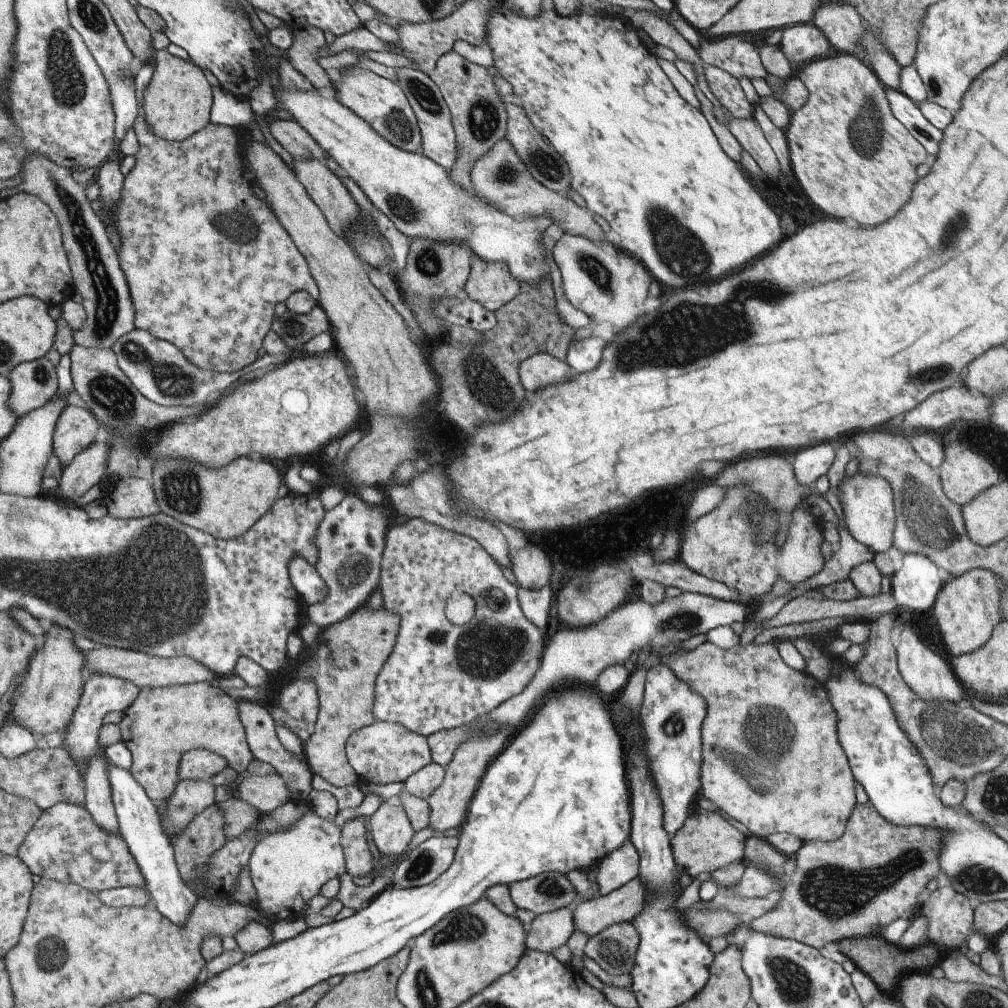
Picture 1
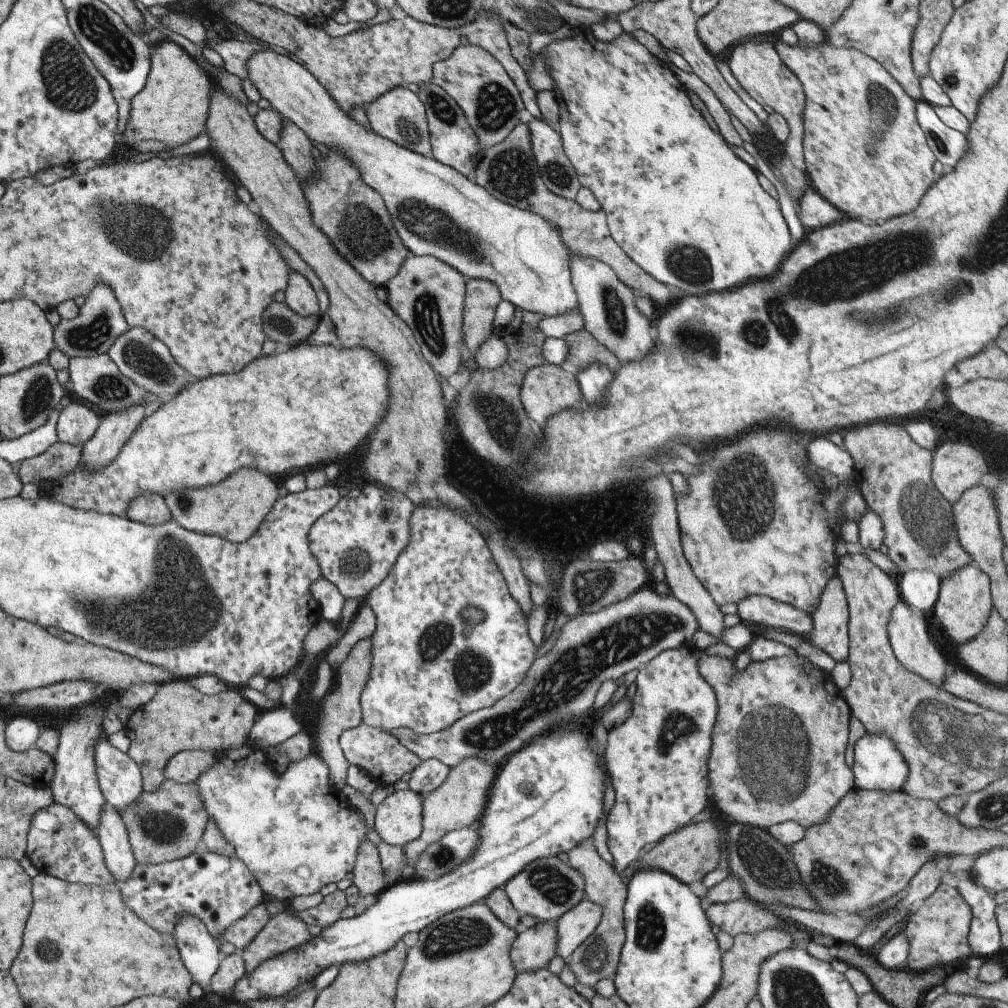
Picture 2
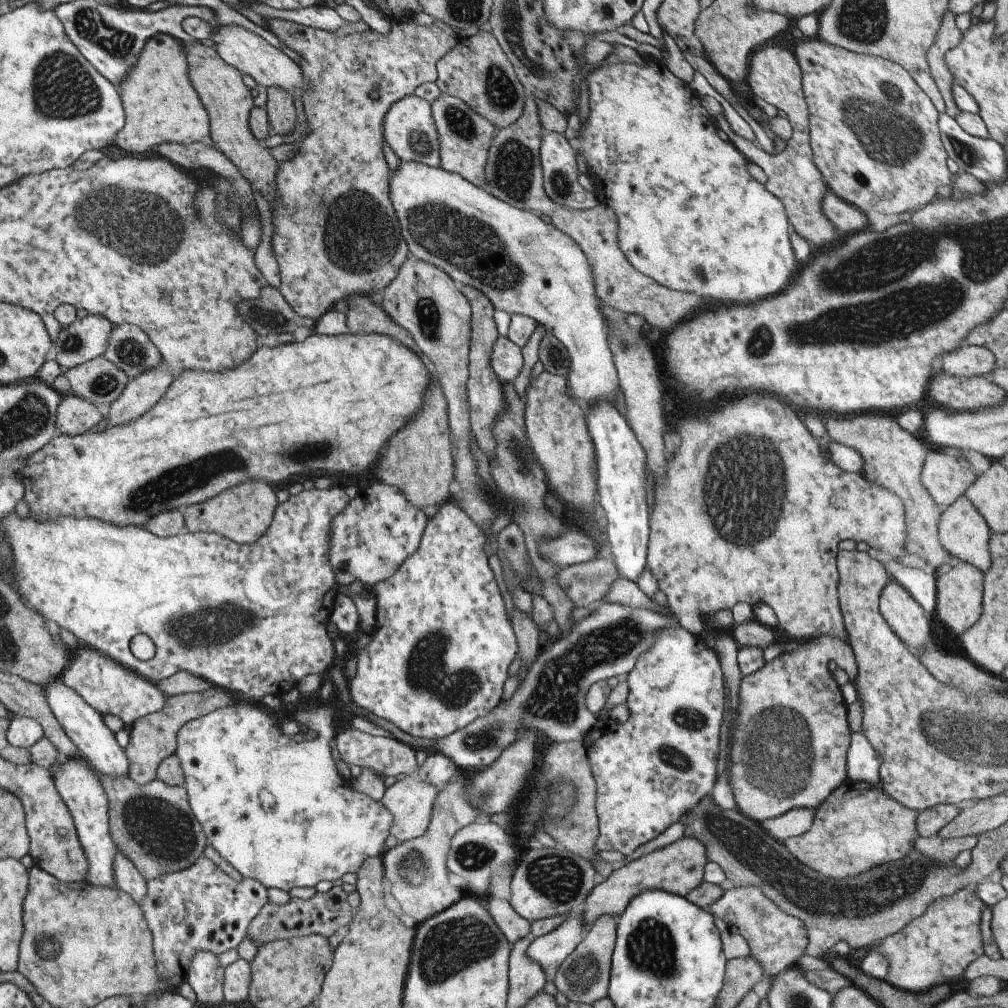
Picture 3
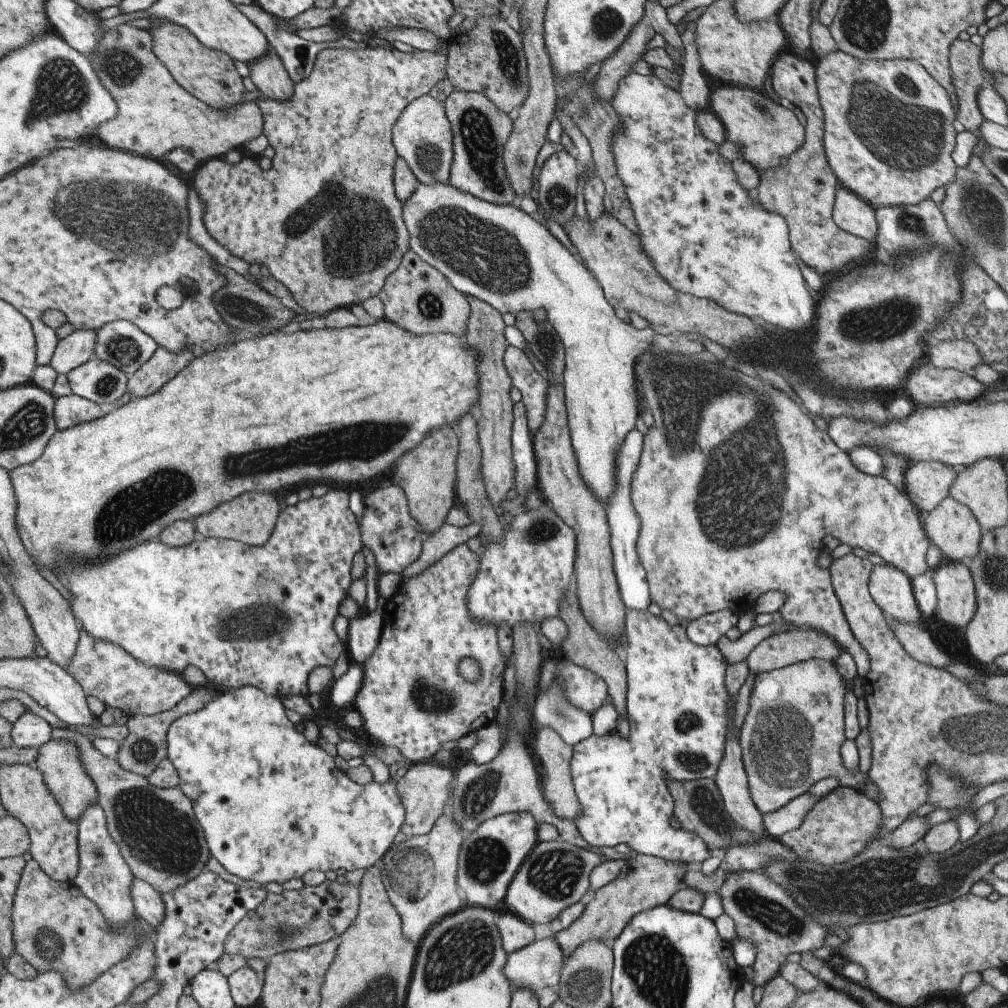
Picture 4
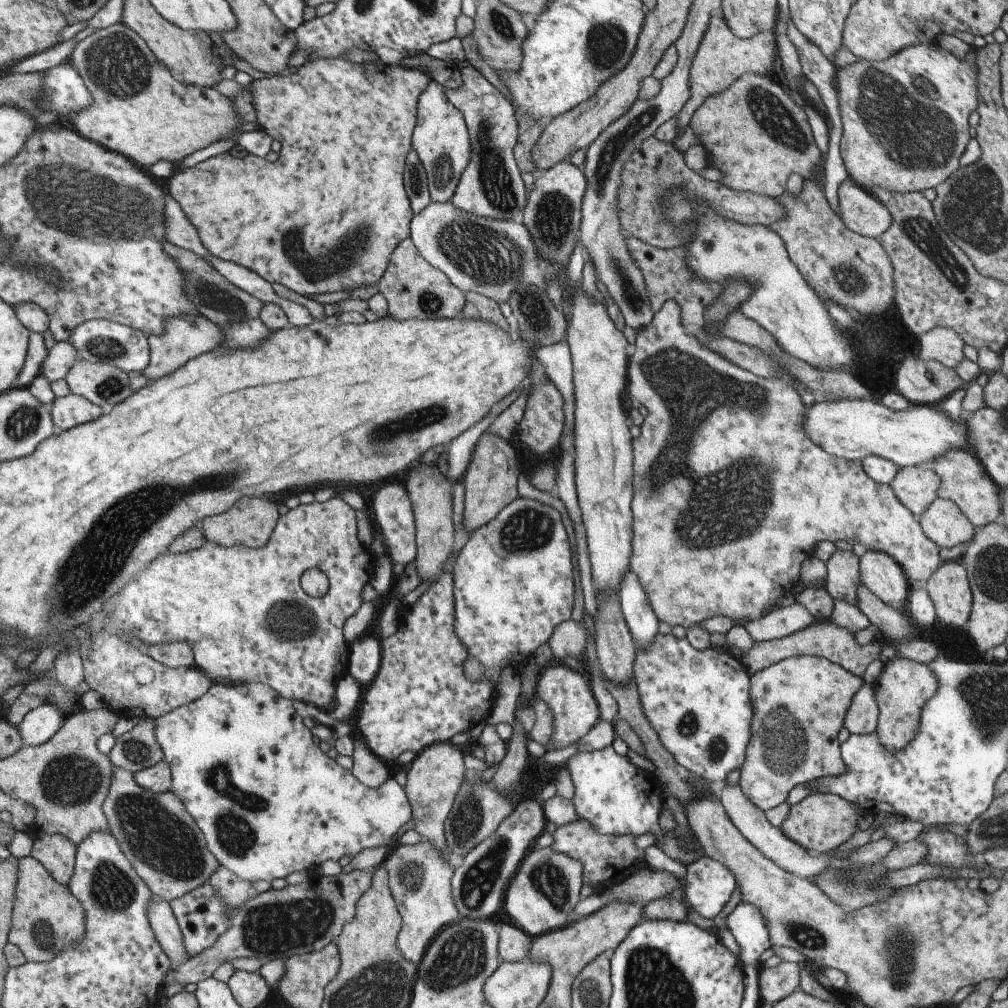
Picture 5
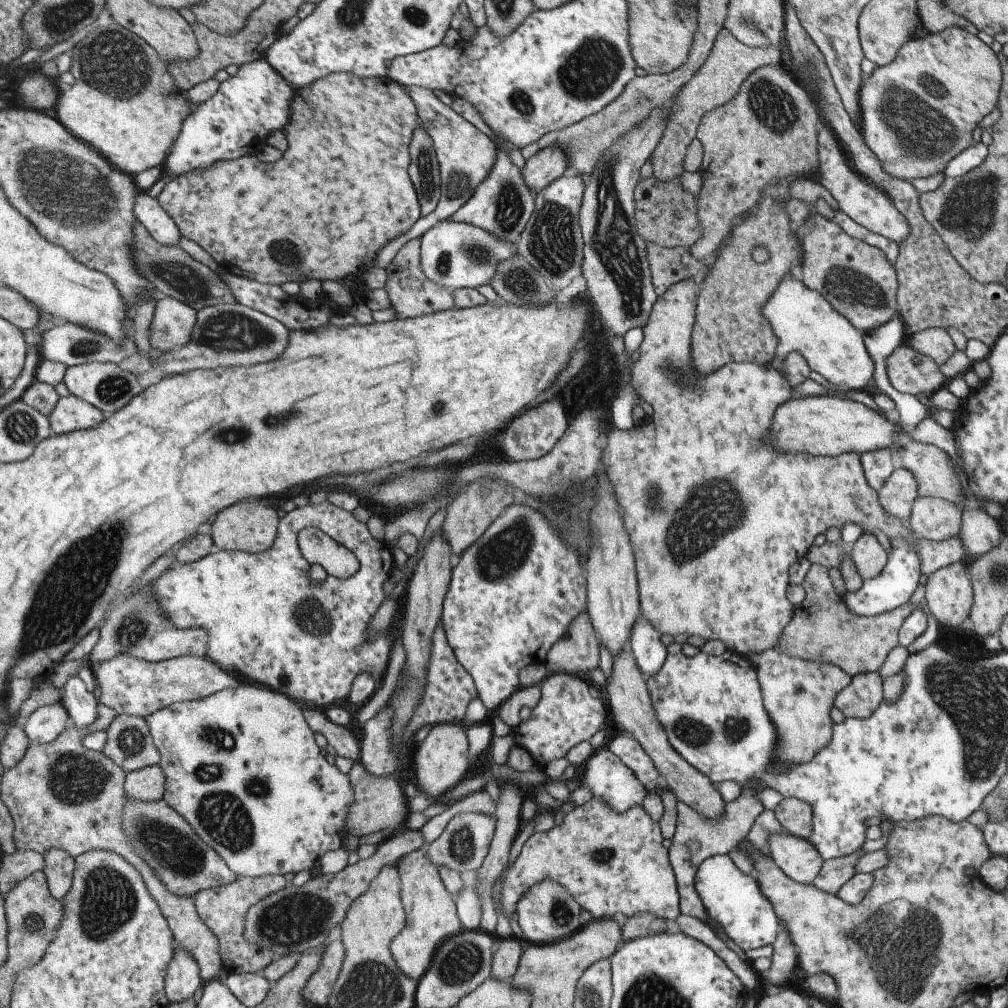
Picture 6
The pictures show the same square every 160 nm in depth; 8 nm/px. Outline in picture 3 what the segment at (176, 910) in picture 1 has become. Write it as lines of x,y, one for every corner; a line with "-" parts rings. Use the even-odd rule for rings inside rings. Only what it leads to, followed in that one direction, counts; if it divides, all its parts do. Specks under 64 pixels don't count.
59,678
39,686
44,692
48,707
55,720
61,725
67,738
76,746
78,754
82,755
99,775
105,775
112,779
127,777
128,760
124,749
117,744
114,733
104,725
102,715
91,708
76,692
67,688
-
195,951
185,974
185,981
191,986
196,1000
209,1006
223,1005
224,968
220,965
215,953

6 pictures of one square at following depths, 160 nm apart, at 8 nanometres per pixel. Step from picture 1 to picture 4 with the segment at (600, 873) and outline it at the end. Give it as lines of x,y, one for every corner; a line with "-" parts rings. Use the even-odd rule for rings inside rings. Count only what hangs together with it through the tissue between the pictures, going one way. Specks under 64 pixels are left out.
626,609
624,612
624,634
626,646
622,653
624,667
626,670
626,695
624,714
626,716
629,731
627,736
620,736
615,730
606,732
605,735
589,735
582,741
572,746
572,755
569,763
569,770
572,778
574,793
582,808
582,814
576,817
574,825
582,836
582,839
591,846
615,846
625,844
631,848
632,853
653,855
664,858
668,861
681,861
688,866
689,863
700,863
710,857
711,854
703,844
703,840
695,834
689,834
682,828
673,829
669,825
669,818
672,816
672,808
675,808
675,801
672,799
668,779
672,780
697,780
697,778
714,778
720,758
724,751
724,738
726,733
726,722
728,721
728,694
724,685
724,674
728,665
727,659
715,646
697,646
693,644
686,635
684,623
669,625
662,617
650,614
645,609

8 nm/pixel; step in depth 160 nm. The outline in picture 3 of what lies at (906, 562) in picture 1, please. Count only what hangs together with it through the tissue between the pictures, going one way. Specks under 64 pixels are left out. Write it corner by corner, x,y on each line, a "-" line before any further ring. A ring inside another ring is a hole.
891,560
885,564
882,562
889,578
897,584
901,585
919,606
924,610
925,614
931,616
936,605
936,576
931,570
921,570
909,567
899,567
896,560

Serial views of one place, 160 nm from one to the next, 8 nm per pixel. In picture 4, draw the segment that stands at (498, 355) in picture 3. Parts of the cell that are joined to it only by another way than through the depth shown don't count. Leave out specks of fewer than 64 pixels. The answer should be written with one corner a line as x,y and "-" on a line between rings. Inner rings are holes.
507,345
503,351
502,363
510,376
512,386
521,393
521,401
526,410
526,425
533,434
543,420
544,400
549,382
541,378
520,348

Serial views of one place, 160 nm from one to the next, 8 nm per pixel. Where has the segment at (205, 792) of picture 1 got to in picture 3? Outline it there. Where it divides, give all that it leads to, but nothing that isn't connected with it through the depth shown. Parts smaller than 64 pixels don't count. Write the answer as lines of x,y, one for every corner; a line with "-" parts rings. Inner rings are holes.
93,768
92,771
98,776
108,800
108,829
111,840
116,846
116,850
131,861
144,881
153,876
183,870
191,866
202,855
207,843
206,836
199,821
192,815
183,786
171,786
157,778
147,784
138,785
128,776
112,779
99,775

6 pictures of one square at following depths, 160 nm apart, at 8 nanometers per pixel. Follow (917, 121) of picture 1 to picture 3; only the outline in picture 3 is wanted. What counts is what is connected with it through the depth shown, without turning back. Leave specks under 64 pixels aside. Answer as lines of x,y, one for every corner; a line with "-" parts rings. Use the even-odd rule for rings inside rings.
944,112
938,114
936,125
946,155
952,158
957,165
957,174
970,174
982,183
985,181
998,183
1004,179
1006,175
1006,160
1003,149
994,140
991,140
988,136
985,139
972,137
954,121
954,118
947,116

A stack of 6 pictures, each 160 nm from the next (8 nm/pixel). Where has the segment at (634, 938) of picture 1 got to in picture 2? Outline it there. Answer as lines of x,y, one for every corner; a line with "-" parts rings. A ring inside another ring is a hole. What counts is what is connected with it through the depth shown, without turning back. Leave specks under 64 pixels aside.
592,836
581,841
566,854
568,865
574,868
583,879
584,893
592,903
597,903
602,908
602,918
597,928
577,948
574,948
565,961
571,972
575,974
576,982
592,988
600,978
613,978
616,971
620,950
625,940
622,906
626,897
626,882
621,874
616,873
609,863
596,854

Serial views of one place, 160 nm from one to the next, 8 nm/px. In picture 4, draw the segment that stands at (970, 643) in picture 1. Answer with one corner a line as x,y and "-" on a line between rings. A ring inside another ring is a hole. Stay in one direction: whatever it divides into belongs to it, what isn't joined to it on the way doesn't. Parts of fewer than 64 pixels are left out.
943,561
931,571
936,590
933,614
939,620
964,628
976,609
976,596
972,576
963,563

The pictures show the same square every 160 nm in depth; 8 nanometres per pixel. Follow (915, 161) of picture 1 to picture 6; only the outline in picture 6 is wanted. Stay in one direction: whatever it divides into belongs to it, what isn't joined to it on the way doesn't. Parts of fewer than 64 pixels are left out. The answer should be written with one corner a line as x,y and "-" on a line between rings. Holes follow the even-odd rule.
951,27
924,37
911,36
889,64
876,66
870,75
862,77
858,91
858,132
863,145
892,180
911,181
939,175
949,160
973,145
973,129
996,108
1000,80
996,54
974,34

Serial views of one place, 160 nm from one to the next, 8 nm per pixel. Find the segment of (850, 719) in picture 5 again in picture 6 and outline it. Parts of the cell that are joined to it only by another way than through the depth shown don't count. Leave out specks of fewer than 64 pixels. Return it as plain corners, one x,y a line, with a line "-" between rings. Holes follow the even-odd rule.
877,672
852,676
849,684
835,695
834,707
845,719
867,718
882,701
882,686

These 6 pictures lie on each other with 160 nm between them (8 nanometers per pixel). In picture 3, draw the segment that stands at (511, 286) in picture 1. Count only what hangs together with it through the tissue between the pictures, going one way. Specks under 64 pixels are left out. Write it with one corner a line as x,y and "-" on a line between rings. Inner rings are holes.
469,285
459,286
459,289
469,303
471,317
471,334
468,344
468,377
465,389
470,432
474,436
478,447
490,461
494,449
494,440
490,431
492,422
504,407
501,382
495,376
490,365
492,346
498,337
498,332
492,319
494,308
491,301
480,290

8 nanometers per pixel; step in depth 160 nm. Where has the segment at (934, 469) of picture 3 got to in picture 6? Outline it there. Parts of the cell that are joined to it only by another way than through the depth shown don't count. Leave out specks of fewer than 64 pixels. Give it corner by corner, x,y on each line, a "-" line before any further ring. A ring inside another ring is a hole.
897,468
892,470
885,484
877,491
878,501
884,511
905,523
918,496
917,487
917,481
909,470

